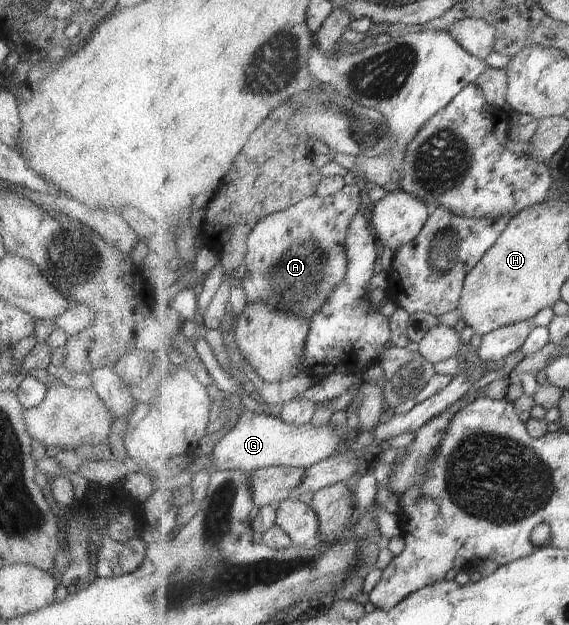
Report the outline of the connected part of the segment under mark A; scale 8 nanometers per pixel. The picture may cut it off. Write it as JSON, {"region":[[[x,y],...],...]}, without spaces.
{"region":[[[359,183],[347,185],[330,197],[316,194],[261,219],[247,241],[247,272],[243,277],[246,303],[266,302],[308,319],[319,313],[335,287],[347,277],[347,231],[360,211],[360,191]]]}

